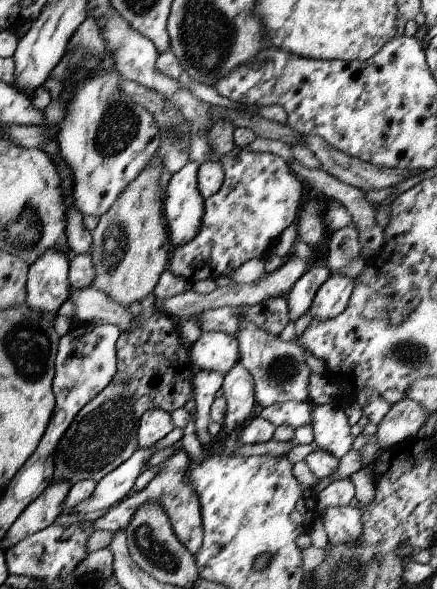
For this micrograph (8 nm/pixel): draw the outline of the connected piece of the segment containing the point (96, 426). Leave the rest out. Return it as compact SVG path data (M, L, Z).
M153 293L147 294L141 302L133 302L129 306L133 316L139 320L139 326L135 330L121 332L116 344L117 372L113 380L79 410L69 428L65 430L63 438L59 440L53 454L55 470L52 482L69 480L74 485L85 478L100 481L137 452L138 427L147 410L161 408L171 413L177 408L183 408L187 401L193 398L193 378L196 371L189 358L189 346L183 343L178 321L167 314L161 314L157 308L153 310L156 299Z

